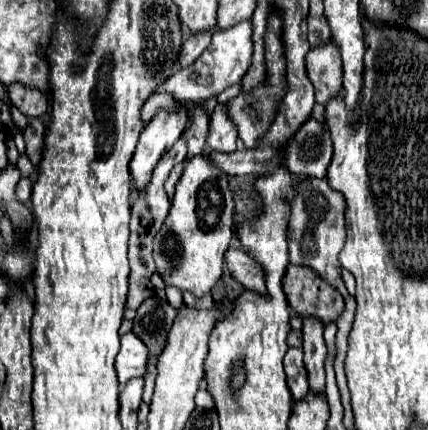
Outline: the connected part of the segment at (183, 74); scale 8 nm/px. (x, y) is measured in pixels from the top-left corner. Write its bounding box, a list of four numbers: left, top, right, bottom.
[157,20,253,102]

